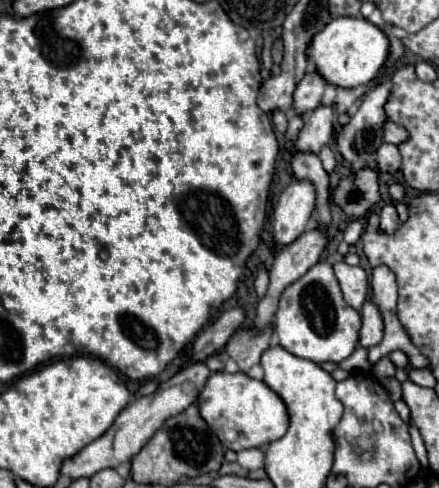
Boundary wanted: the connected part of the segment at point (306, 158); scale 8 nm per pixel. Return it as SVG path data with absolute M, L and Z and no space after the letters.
M293 152L291 156L293 174L297 178L307 178L317 188L317 224L327 226L331 222L331 204L329 204L329 176L321 166L317 154L311 152Z

